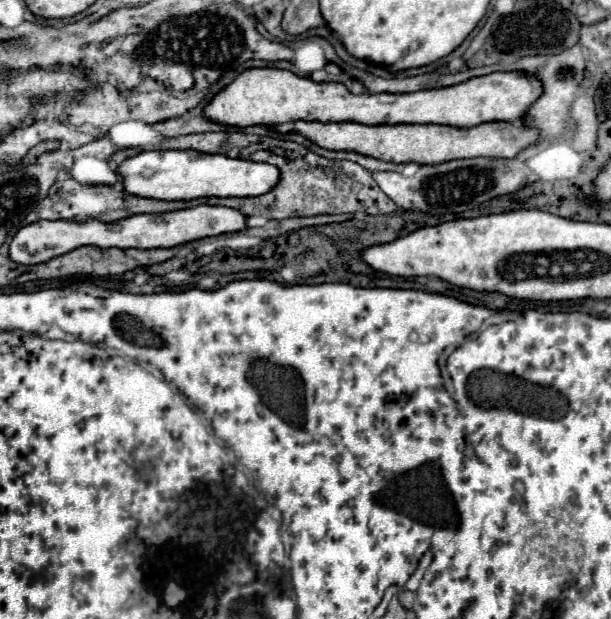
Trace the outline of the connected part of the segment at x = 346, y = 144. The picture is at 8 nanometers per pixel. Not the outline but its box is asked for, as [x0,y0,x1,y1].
[296,122,540,164]

